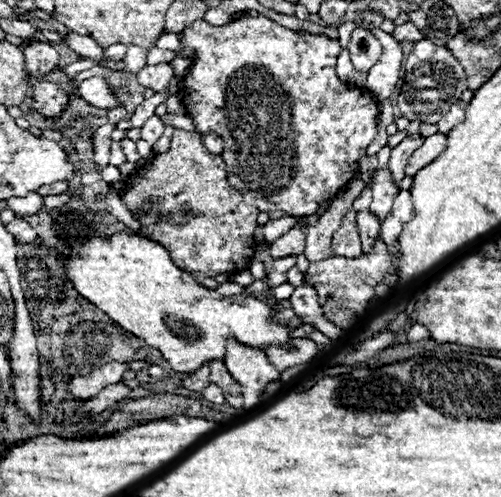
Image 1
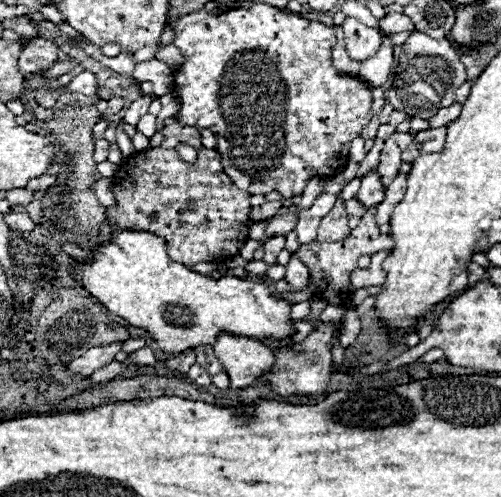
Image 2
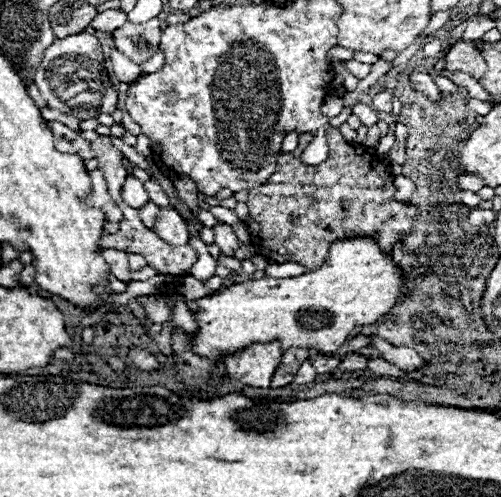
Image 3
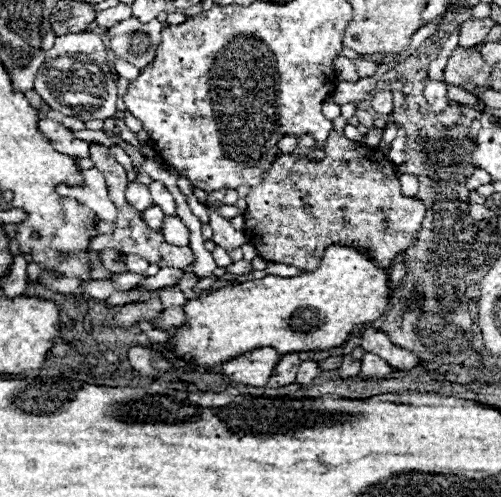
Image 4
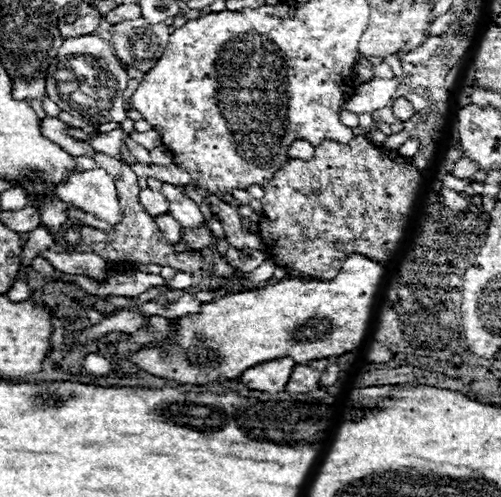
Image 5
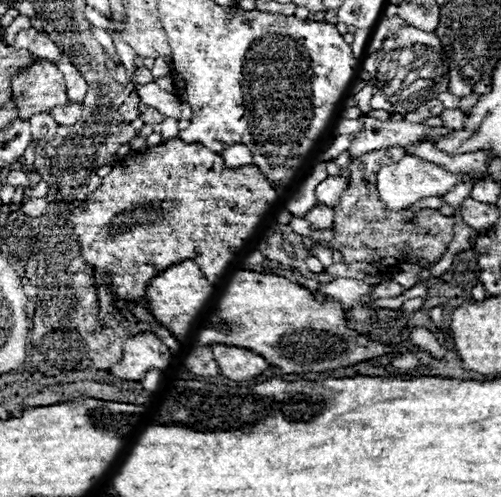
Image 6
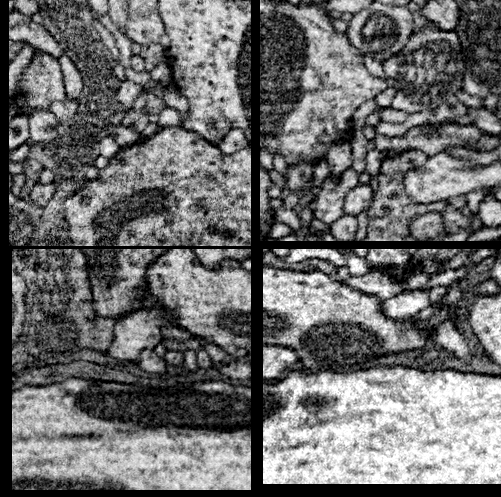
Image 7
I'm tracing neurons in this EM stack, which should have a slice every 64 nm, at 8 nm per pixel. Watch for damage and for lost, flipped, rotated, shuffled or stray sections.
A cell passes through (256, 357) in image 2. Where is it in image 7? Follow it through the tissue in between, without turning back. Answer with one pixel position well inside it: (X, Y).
(270, 362)

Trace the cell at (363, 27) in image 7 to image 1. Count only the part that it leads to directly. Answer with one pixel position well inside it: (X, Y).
(365, 52)

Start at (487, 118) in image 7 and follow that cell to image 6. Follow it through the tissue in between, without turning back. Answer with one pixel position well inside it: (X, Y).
(455, 119)

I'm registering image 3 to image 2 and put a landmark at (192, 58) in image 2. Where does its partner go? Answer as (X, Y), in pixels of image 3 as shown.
(308, 58)

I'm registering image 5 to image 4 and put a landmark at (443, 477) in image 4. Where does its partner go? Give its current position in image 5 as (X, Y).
(428, 472)

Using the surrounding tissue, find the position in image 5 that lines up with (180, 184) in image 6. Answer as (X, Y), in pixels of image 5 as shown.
(354, 184)

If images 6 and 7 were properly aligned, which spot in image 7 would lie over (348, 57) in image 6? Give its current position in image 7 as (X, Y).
(343, 41)

